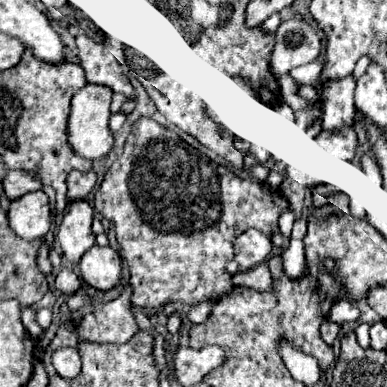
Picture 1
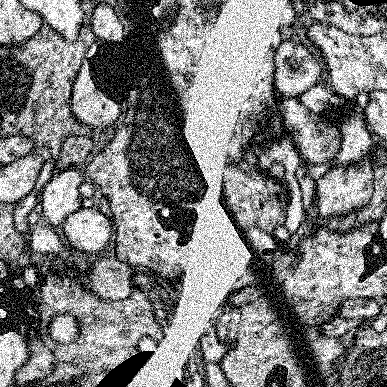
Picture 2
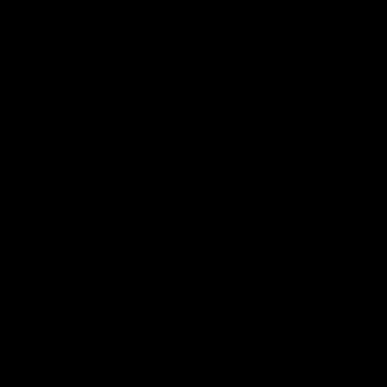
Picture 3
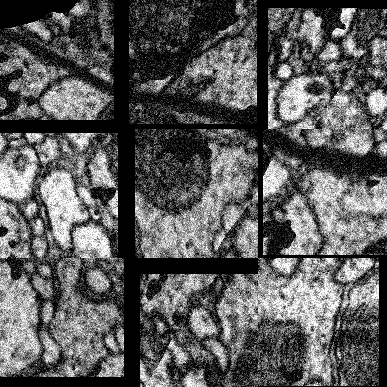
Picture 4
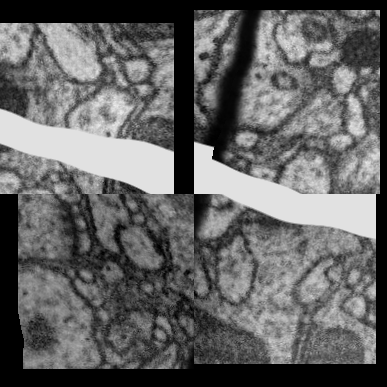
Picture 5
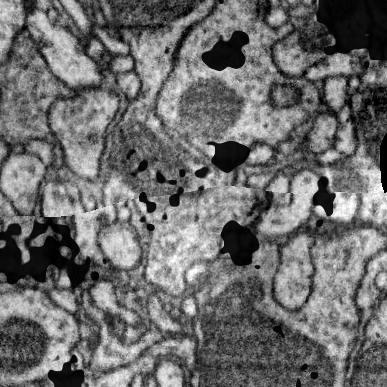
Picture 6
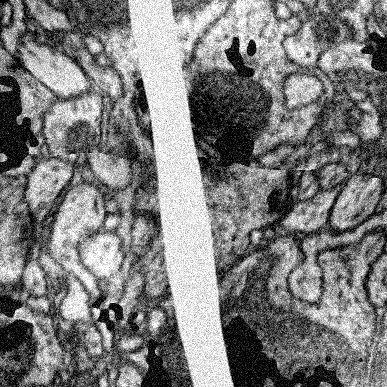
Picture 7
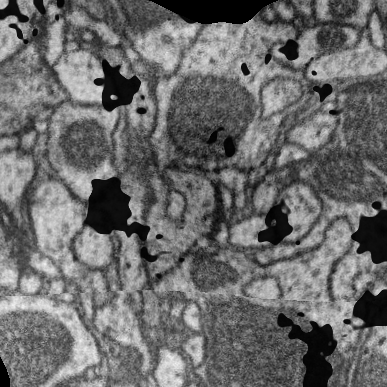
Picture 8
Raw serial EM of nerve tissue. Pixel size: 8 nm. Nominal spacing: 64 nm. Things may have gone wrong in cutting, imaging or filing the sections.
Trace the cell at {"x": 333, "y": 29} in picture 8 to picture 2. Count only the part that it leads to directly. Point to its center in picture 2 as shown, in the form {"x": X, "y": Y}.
{"x": 297, "y": 67}

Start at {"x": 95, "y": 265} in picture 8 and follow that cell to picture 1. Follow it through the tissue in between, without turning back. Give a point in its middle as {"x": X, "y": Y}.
{"x": 102, "y": 266}

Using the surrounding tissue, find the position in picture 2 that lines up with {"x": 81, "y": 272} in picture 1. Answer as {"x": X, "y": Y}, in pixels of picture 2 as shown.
{"x": 62, "y": 230}

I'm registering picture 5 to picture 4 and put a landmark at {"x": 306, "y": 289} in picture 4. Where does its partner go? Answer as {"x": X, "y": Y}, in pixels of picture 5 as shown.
{"x": 255, "y": 313}

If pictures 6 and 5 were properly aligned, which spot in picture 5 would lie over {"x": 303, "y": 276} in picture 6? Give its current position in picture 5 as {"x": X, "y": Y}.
{"x": 245, "y": 273}

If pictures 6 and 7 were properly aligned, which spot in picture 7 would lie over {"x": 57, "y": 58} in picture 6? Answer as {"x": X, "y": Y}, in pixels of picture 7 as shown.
{"x": 27, "y": 55}

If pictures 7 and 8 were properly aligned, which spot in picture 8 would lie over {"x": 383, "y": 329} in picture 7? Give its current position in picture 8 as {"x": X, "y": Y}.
{"x": 369, "y": 333}

